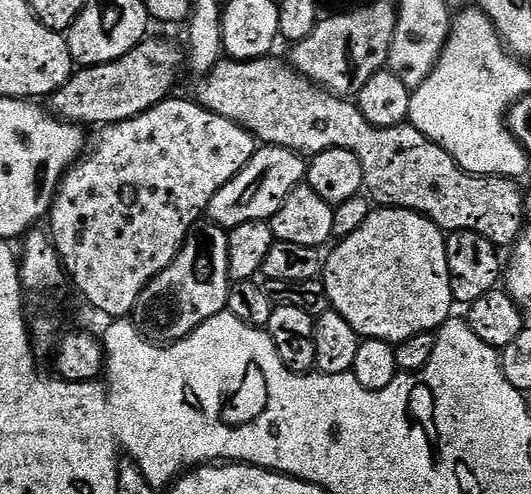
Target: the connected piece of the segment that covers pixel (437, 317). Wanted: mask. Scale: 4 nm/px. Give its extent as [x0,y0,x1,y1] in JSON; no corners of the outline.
[321,207,452,344]

